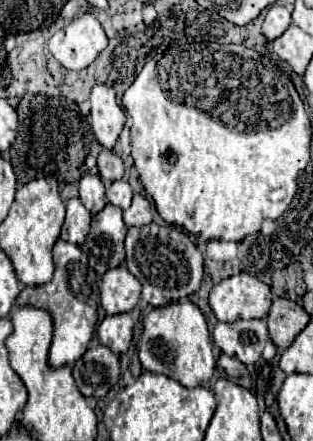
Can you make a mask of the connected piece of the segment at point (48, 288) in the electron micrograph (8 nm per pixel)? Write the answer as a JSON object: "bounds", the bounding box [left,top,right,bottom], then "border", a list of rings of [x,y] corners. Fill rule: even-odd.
{"bounds":[17,239,97,367],"border":[[[57,239],[53,247],[53,261],[55,261],[55,273],[53,279],[45,285],[37,287],[23,287],[23,291],[17,297],[17,305],[33,305],[47,309],[53,315],[53,343],[49,351],[49,363],[53,367],[61,365],[73,365],[89,347],[89,341],[93,337],[95,325],[97,325],[97,275],[89,267],[87,255],[81,251],[79,245]]]}

